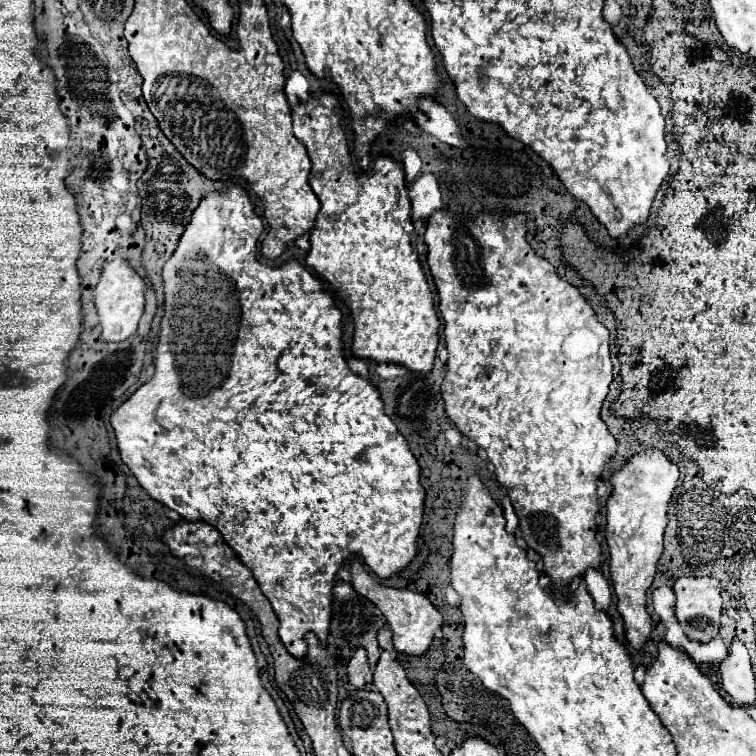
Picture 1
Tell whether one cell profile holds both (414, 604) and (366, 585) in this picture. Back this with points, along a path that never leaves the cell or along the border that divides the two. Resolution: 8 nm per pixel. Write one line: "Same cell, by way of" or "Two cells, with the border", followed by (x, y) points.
Same cell, by way of (411, 600)

